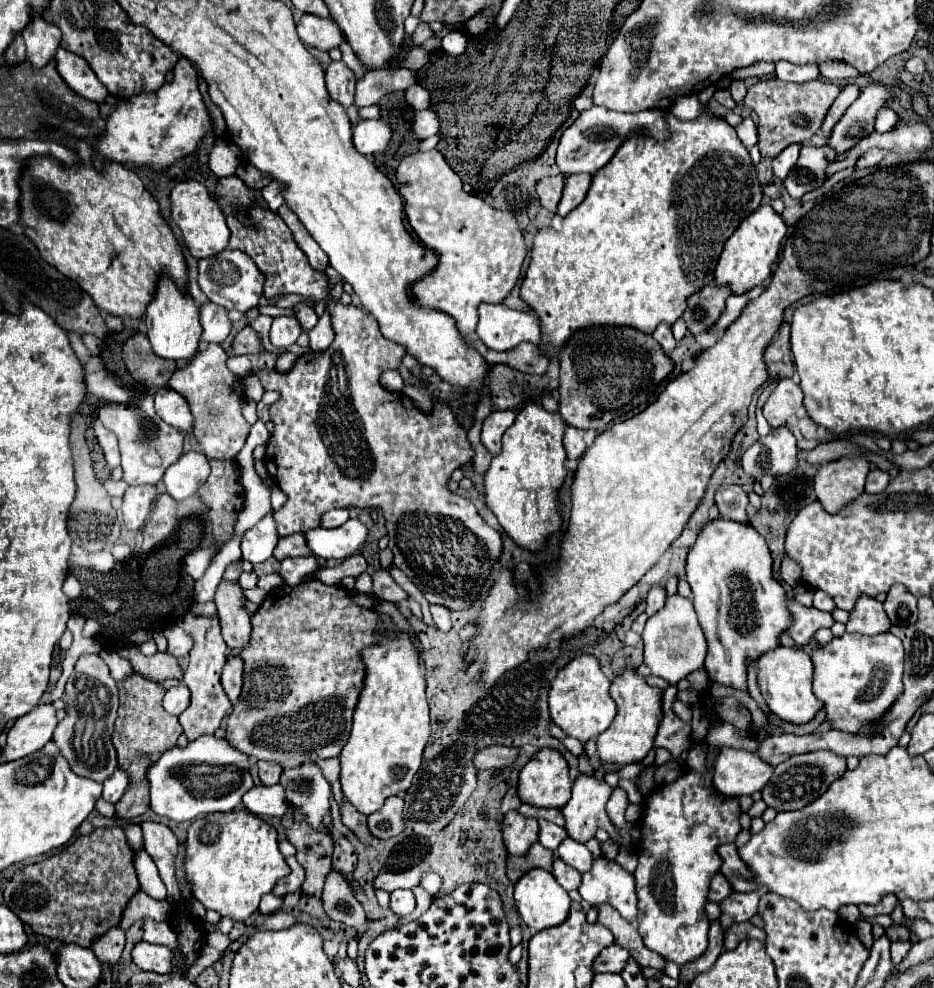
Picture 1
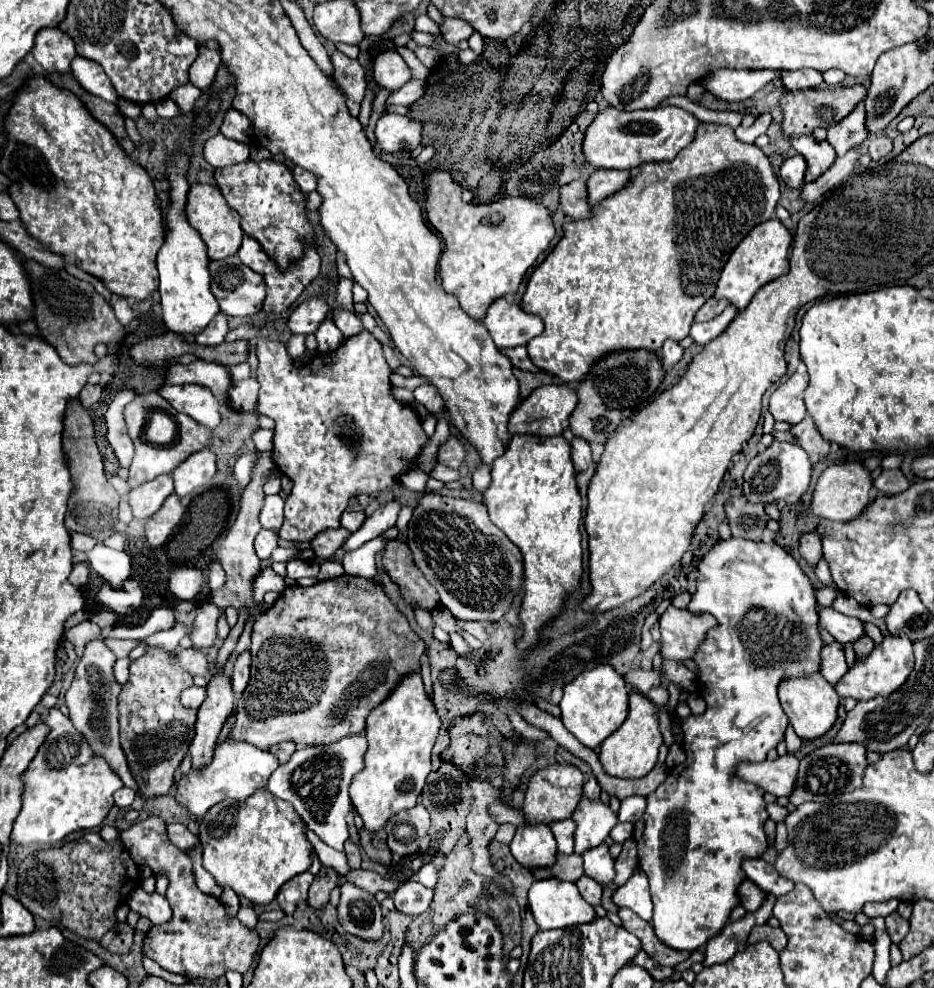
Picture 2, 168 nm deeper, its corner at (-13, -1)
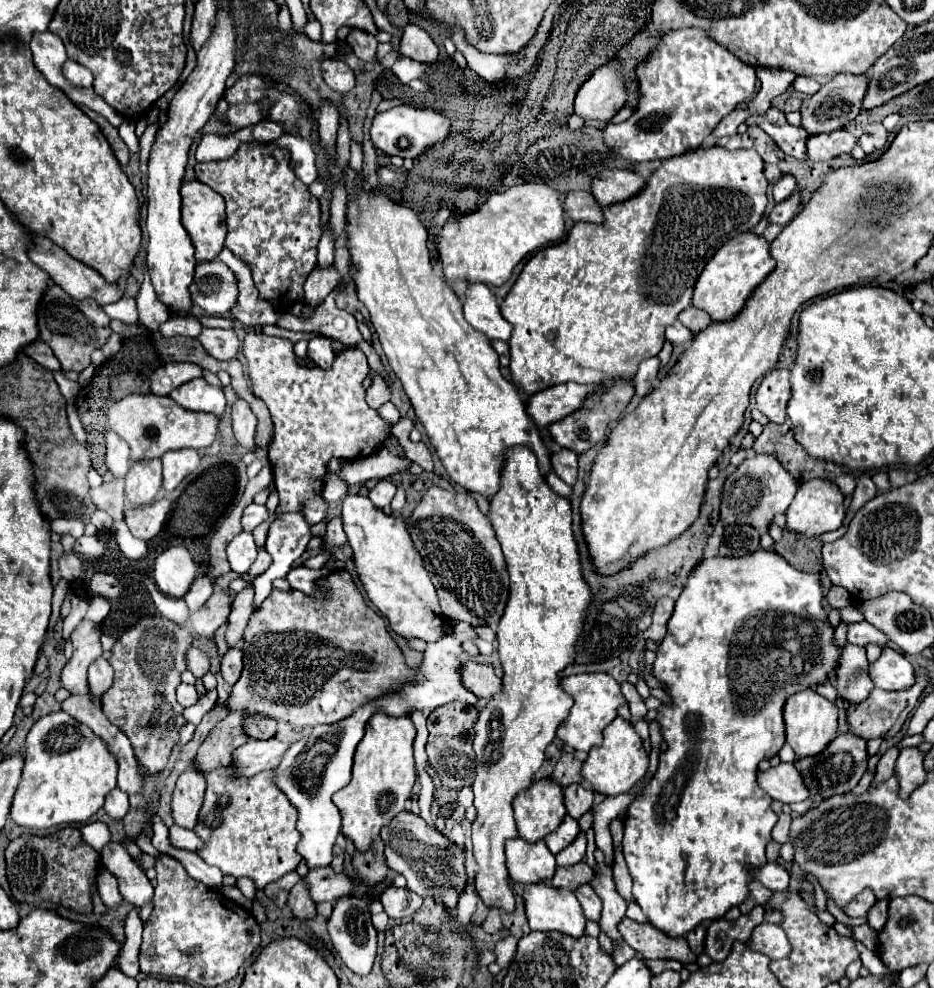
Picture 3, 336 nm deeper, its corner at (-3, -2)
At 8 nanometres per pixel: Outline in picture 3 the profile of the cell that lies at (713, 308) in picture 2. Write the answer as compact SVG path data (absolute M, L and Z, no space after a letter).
M688 308L688 310L682 310L680 314L678 314L678 320L692 332L692 334L698 334L700 330L704 330L708 324L712 324L712 320L710 320L710 316L708 314L704 314L702 310L698 310L698 308Z

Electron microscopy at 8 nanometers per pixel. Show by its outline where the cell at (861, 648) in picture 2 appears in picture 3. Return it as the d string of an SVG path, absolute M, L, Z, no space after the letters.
M846 644L842 650L838 674L838 696L848 700L850 704L860 704L874 688L874 682L868 676L868 660L866 650L860 646Z

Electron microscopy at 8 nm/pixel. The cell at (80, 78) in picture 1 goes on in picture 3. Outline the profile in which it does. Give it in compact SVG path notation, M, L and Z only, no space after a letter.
M66 60L64 66L62 66L62 74L74 86L92 86L92 72L88 68L80 66L78 62Z

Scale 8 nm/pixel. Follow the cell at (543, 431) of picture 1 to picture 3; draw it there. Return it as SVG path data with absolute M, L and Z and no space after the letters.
M516 446L516 448L510 448L508 454L506 454L506 464L504 464L504 470L502 470L502 486L498 490L498 494L492 498L490 502L490 522L496 530L496 536L498 536L498 542L502 544L502 550L504 550L504 558L506 558L506 568L510 572L510 598L508 598L508 604L504 608L504 614L498 622L498 652L500 652L500 662L502 662L502 670L504 670L504 676L502 676L502 688L500 688L500 694L496 694L496 698L488 700L486 706L478 712L478 720L476 720L476 726L474 726L474 732L476 732L476 738L474 738L474 752L476 752L476 778L472 782L472 790L474 790L474 808L476 808L476 820L472 822L472 844L474 844L474 858L476 858L476 864L478 864L478 870L476 870L476 892L478 896L482 898L482 902L488 906L488 908L498 908L498 910L504 910L504 912L514 912L514 894L510 890L510 884L508 884L508 870L506 870L506 864L504 864L504 842L508 838L516 838L518 836L518 830L516 830L516 824L514 824L514 812L512 812L512 800L516 798L516 794L520 790L526 790L530 784L532 784L532 776L538 772L538 768L542 766L544 762L544 750L546 746L556 738L556 730L558 726L564 724L564 720L568 718L568 712L574 704L572 696L566 694L560 686L560 672L574 664L574 658L576 658L576 640L580 636L580 632L584 630L584 620L588 616L588 606L590 606L590 586L586 584L582 572L580 572L580 554L578 554L578 544L576 544L576 538L574 538L574 532L572 532L572 510L570 510L570 502L562 496L558 496L548 484L546 480L542 478L540 470L538 470L538 460L534 456L534 452L530 448L524 448L524 446Z

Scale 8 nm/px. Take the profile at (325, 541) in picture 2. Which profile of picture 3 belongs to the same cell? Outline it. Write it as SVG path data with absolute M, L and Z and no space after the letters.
M336 516L336 518L332 518L332 520L328 522L326 542L334 544L334 546L346 544L346 534L344 534L344 530L342 530L342 520L340 520L340 516Z

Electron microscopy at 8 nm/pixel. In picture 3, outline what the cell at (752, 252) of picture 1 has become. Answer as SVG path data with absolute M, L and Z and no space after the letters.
M752 232L740 234L740 238L732 238L726 242L710 260L708 266L700 272L692 292L692 306L710 314L714 322L726 322L736 318L748 302L750 294L766 280L766 276L776 268L774 258L770 256L770 244Z

